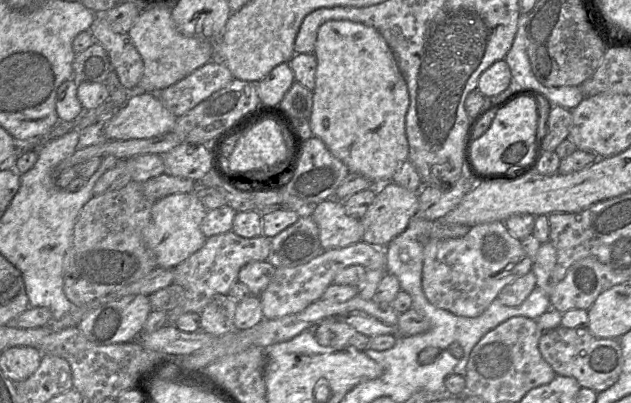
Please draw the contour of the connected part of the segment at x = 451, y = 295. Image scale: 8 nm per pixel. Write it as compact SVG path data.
M505 222L478 224L461 238L431 239L425 244L422 288L435 307L474 318L488 308L503 287L530 272L532 265L521 241L510 233Z

